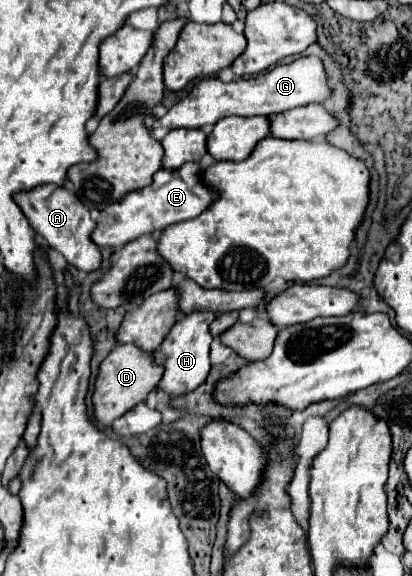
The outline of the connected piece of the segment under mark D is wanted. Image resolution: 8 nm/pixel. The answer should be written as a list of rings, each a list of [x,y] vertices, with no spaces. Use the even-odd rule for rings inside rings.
[[[118,344],[112,348],[112,352],[102,360],[100,372],[96,376],[92,404],[94,404],[94,418],[108,428],[116,418],[120,418],[124,412],[132,410],[136,404],[140,404],[154,388],[156,382],[160,382],[162,366],[158,366],[152,360],[152,354],[144,354],[140,348],[132,344]]]

